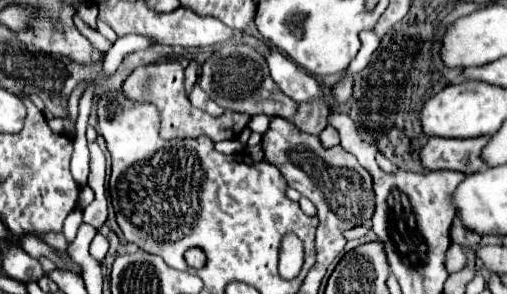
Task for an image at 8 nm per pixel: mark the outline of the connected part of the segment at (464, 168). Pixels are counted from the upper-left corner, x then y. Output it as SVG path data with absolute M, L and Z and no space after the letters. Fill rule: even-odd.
M490 135L472 137L472 139L442 139L430 137L426 147L420 153L422 165L426 169L450 169L464 175L476 173L486 167L482 159L482 147L490 141Z

